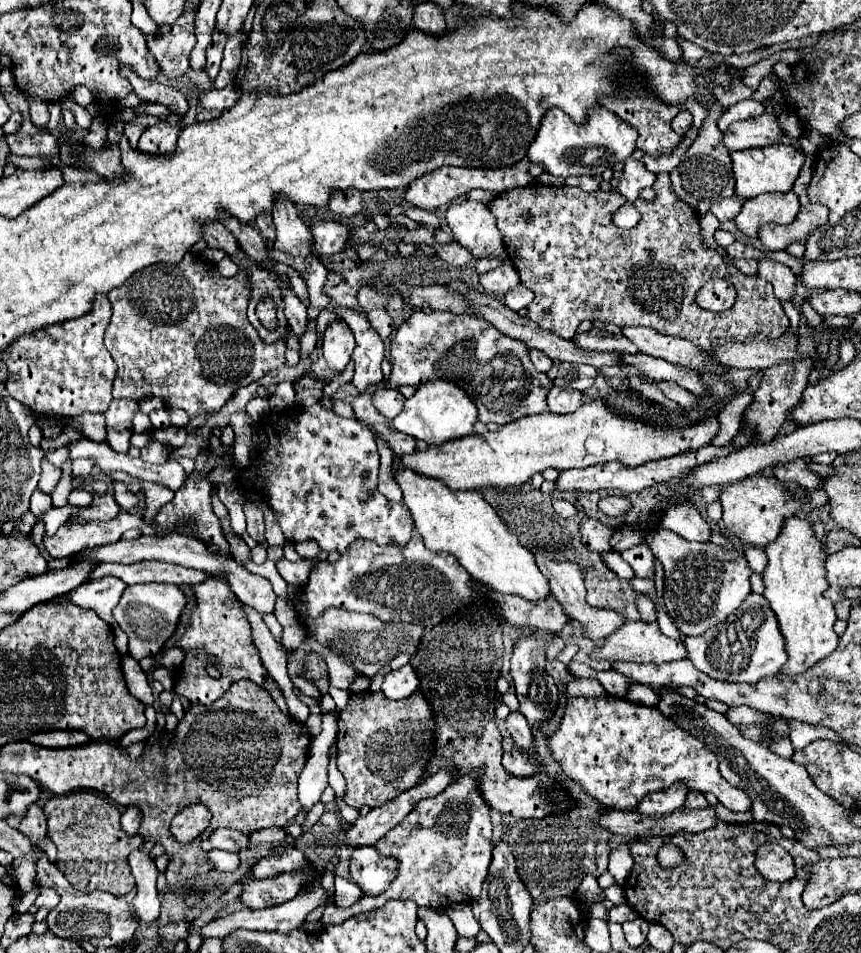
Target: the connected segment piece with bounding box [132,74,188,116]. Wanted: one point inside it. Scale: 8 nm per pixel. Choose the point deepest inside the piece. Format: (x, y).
(149, 90)

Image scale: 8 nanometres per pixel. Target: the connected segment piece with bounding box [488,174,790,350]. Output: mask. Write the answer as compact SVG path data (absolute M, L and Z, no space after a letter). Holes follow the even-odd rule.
M668 174L658 176L656 200L646 202L638 198L634 202L642 220L632 230L620 230L612 224L612 214L626 202L620 192L594 192L588 194L580 188L570 186L544 186L534 182L524 188L514 188L496 196L488 208L498 218L498 228L506 240L506 254L520 274L520 282L534 292L534 300L528 304L526 318L536 322L542 330L550 330L564 340L572 340L582 320L614 322L616 326L652 326L658 332L680 336L692 344L714 350L728 342L752 342L752 340L774 340L780 338L790 320L784 314L780 302L772 292L772 284L758 274L746 276L736 266L726 264L724 258L710 248L702 246L698 212L686 202L678 200L670 188ZM530 212L530 222L524 214ZM712 278L722 278L736 288L736 304L722 312L708 312L696 304L696 292Z

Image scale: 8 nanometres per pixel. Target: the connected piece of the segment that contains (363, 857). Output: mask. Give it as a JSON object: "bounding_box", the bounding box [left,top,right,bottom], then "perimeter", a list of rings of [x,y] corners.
{"bounding_box":[352,848,398,896],"perimeter":[[[356,848],[352,854],[352,878],[368,896],[378,896],[388,890],[388,884],[398,876],[398,860],[382,856],[376,848]]]}

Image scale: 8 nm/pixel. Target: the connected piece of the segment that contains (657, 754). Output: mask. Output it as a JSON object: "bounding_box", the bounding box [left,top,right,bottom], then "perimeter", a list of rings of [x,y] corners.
{"bounding_box":[548,698,752,812],"perimeter":[[[570,698],[562,724],[550,736],[548,746],[574,782],[616,810],[636,806],[646,794],[666,790],[674,782],[686,782],[696,792],[714,792],[734,812],[746,812],[752,806],[746,792],[720,776],[716,754],[706,744],[678,728],[656,708],[634,704],[626,698]]]}

